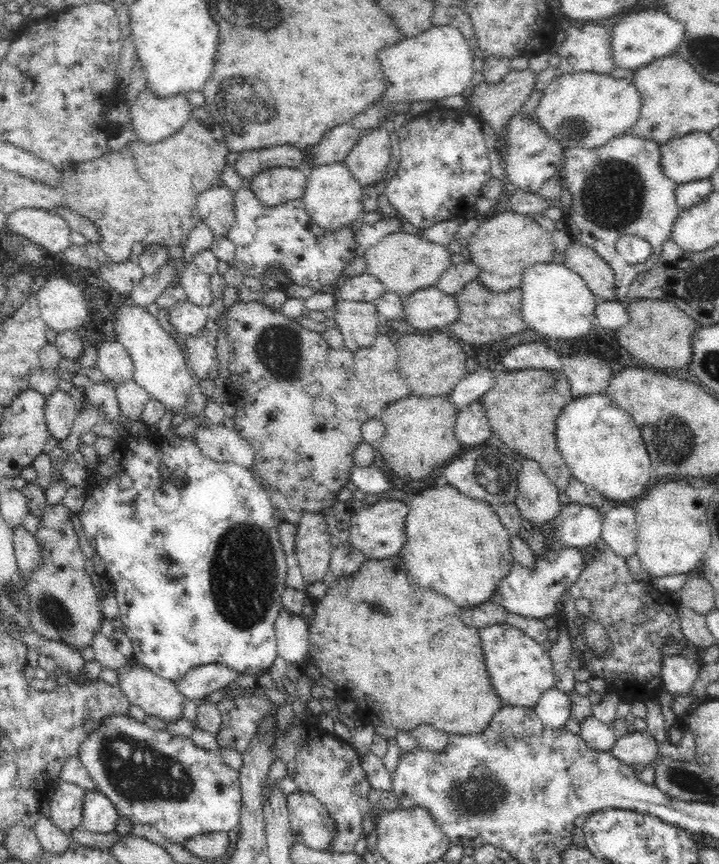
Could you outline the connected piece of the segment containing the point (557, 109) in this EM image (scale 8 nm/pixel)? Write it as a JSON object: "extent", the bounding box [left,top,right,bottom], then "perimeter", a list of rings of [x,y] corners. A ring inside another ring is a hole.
{"extent":[535,72,640,149],"perimeter":[[[594,72],[562,73],[545,86],[535,120],[558,144],[591,149],[626,134],[638,120],[640,108],[638,89],[629,79]]]}

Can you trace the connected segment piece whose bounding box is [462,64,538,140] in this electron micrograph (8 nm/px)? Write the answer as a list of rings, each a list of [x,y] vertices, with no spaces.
[[[538,66],[518,71],[511,69],[499,83],[490,84],[482,81],[464,100],[466,113],[472,114],[478,109],[481,118],[495,130],[498,140],[503,135],[506,120],[519,112],[530,94],[534,92]]]

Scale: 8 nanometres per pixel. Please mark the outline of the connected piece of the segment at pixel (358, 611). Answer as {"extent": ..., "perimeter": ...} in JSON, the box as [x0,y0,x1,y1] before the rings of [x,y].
{"extent":[306,554,503,739],"perimeter":[[[400,554],[388,559],[366,559],[350,577],[338,577],[333,586],[329,588],[327,596],[317,600],[313,607],[313,615],[307,620],[309,649],[306,659],[311,658],[311,664],[319,668],[321,676],[326,676],[332,682],[336,682],[336,685],[350,686],[352,684],[352,686],[360,688],[360,690],[344,690],[344,694],[348,694],[348,698],[364,700],[368,704],[368,714],[372,712],[372,716],[366,716],[366,720],[372,722],[372,726],[379,736],[387,739],[395,738],[401,731],[412,731],[422,724],[430,724],[437,730],[446,732],[449,736],[472,736],[472,734],[484,732],[488,728],[490,720],[493,719],[494,713],[503,707],[492,686],[485,658],[482,656],[483,648],[478,628],[466,626],[466,623],[459,617],[462,608],[454,604],[454,601],[437,594],[432,589],[421,588],[407,570],[404,558]]]}

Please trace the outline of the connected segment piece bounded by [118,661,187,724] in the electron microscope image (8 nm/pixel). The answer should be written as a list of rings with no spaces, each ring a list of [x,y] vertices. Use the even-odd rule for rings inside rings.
[[[130,661],[122,670],[119,670],[118,682],[121,691],[127,696],[131,704],[139,706],[146,714],[158,716],[166,724],[177,721],[183,716],[184,704],[187,701],[185,696],[178,692],[176,683],[158,676],[141,662]]]

